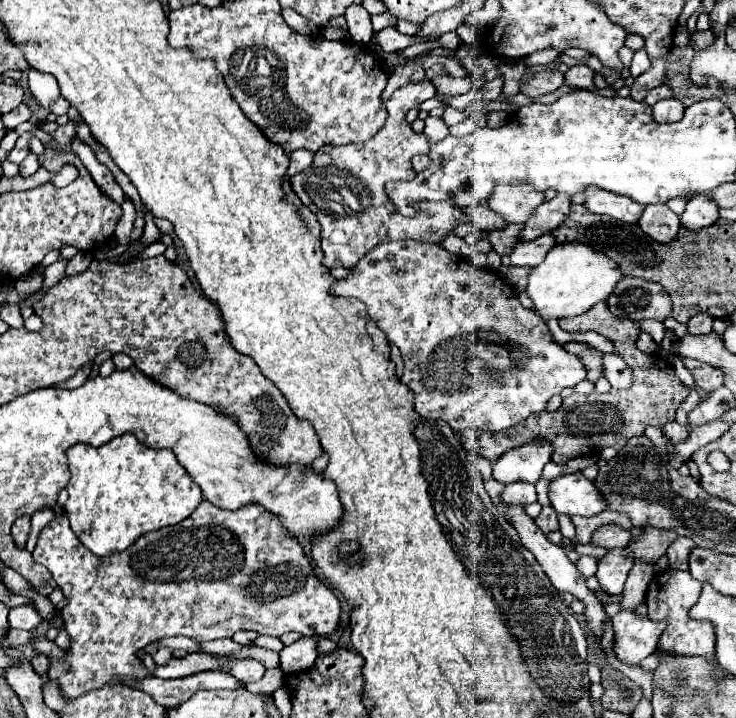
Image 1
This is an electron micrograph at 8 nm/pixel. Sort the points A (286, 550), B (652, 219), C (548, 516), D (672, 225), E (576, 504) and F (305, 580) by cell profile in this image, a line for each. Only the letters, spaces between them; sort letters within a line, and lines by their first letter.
A F
B D
C
E

